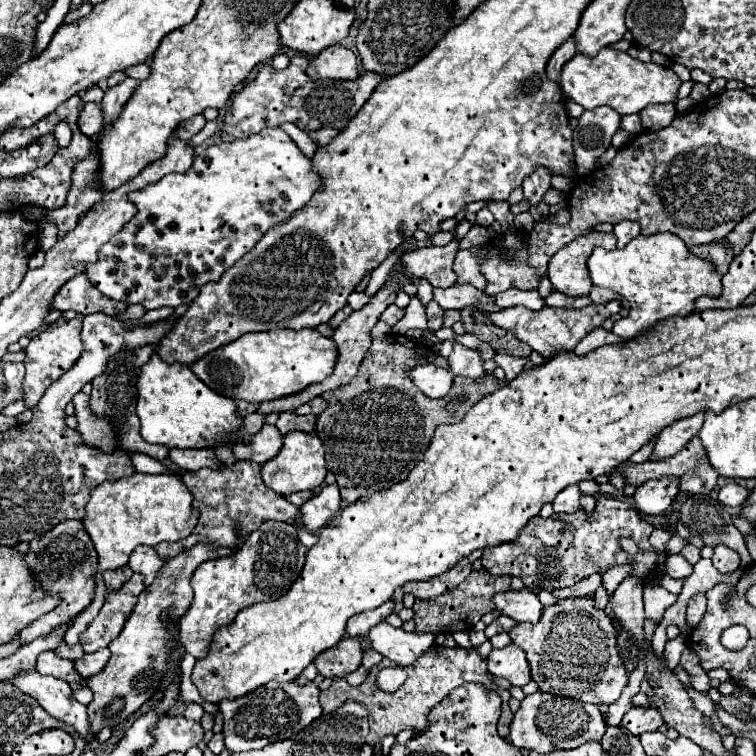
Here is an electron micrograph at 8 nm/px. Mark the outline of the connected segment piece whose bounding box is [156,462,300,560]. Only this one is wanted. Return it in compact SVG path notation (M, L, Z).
M236 462L224 466L222 470L202 468L198 472L184 472L182 482L194 494L194 508L200 512L200 524L196 530L178 542L158 544L156 550L164 560L178 556L182 550L192 548L198 542L214 542L220 546L238 546L244 538L256 530L266 520L294 520L298 518L298 508L290 504L284 496L272 492L260 476L260 466L256 462Z

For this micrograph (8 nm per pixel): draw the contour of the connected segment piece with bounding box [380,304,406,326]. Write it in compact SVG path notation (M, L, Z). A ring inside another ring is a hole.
M392 304L392 306L388 306L388 308L384 310L384 314L382 314L382 318L380 318L380 320L382 320L382 322L386 322L388 326L394 326L398 320L402 320L402 318L404 318L404 314L406 314L406 312L404 312L402 308L398 308L396 304Z

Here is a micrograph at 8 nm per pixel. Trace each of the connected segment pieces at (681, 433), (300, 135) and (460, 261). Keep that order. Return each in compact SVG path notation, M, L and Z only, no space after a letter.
M704 412L698 416L678 420L676 424L670 424L668 428L664 428L664 432L660 432L654 444L650 460L666 460L678 454L700 432L702 422L704 422Z
M286 124L286 134L302 148L302 152L304 152L304 156L308 156L308 158L312 158L314 156L314 152L318 150L318 144L316 144L316 140L312 140L306 132L300 132L300 128L296 128L294 124Z
M474 246L474 248L468 248L468 250L462 250L456 254L456 260L454 260L454 272L458 276L458 282L456 284L472 284L474 288L482 290L486 280L480 272L480 264L478 264L478 256L482 254L482 246Z

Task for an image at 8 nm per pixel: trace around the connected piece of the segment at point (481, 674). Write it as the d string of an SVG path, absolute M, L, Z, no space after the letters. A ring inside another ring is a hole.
M438 644L430 646L420 658L416 658L416 662L412 666L404 668L406 674L408 674L408 680L394 694L386 694L386 692L378 690L376 682L374 682L378 670L382 670L386 666L394 666L394 662L390 662L388 658L384 658L380 664L372 666L370 672L368 672L368 678L358 688L350 686L344 678L332 680L332 686L328 690L320 692L320 704L322 704L324 714L336 712L336 708L340 708L342 700L354 700L354 702L366 706L366 710L368 710L368 722L370 722L370 732L366 736L366 742L372 746L376 740L382 740L388 734L398 734L404 728L424 730L426 724L428 724L428 720L426 720L428 712L440 700L446 698L446 694L450 692L450 688L462 686L466 682L478 682L482 686L490 686L492 690L496 690L500 694L500 698L502 698L502 716L500 716L500 724L498 724L498 734L502 738L508 738L508 728L510 728L510 722L514 718L514 714L508 708L510 692L494 684L494 680L490 678L488 670L486 670L486 660L476 652L476 648L460 648L460 646L456 646L456 648L444 648L444 646L438 646ZM394 706L398 706L398 708L394 708Z

